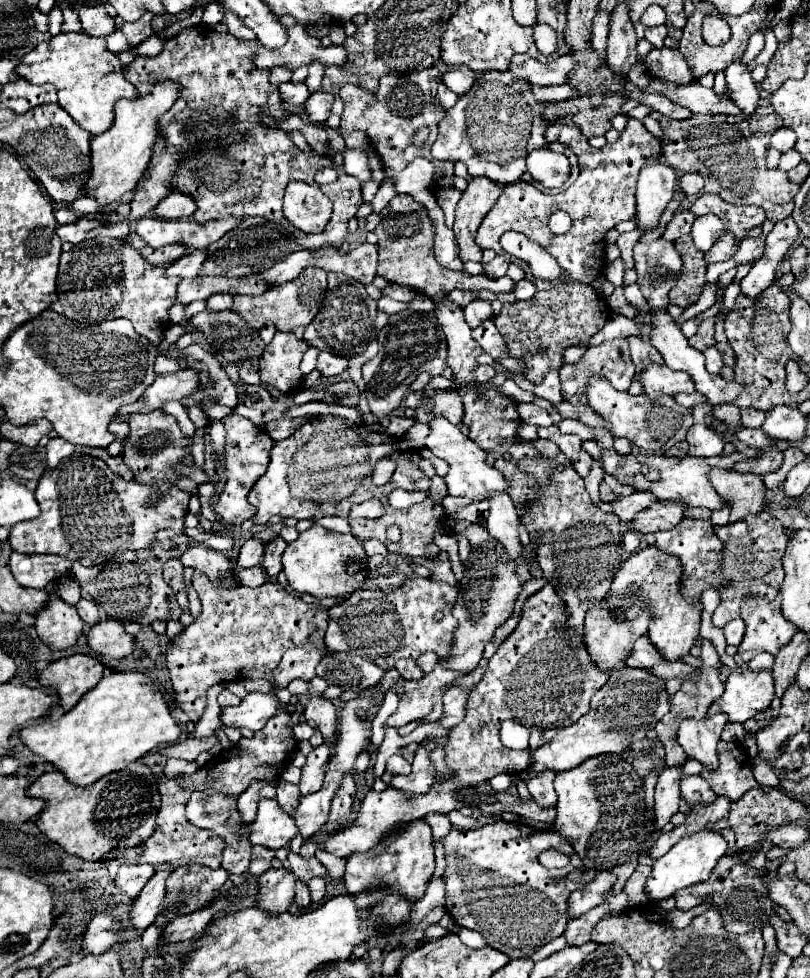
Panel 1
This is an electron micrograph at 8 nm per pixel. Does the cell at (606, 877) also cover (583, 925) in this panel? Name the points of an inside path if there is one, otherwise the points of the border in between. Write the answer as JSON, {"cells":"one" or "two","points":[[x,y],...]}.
{"cells":"two","points":[[570,919],[577,919],[579,916],[585,915],[589,910],[596,908],[604,901]]}

